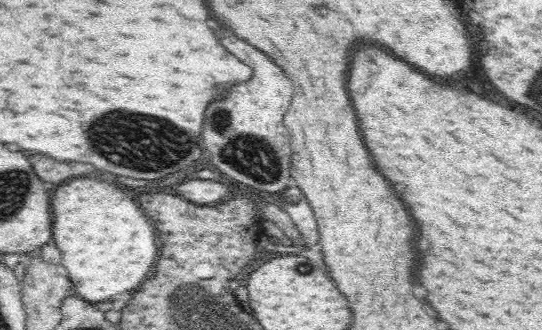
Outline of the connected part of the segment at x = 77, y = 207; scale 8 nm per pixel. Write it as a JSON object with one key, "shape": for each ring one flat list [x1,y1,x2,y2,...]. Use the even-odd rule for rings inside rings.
{"shape":[[70,179,56,187,50,195,52,205,52,237,60,251,60,263,72,281,72,292,86,301,106,301,112,295,138,287,156,259,156,237,138,205,118,187,94,179]]}

